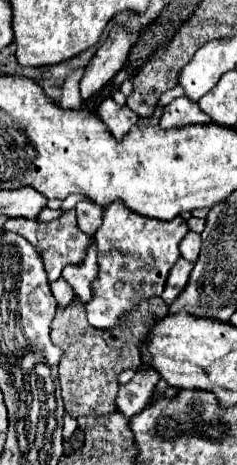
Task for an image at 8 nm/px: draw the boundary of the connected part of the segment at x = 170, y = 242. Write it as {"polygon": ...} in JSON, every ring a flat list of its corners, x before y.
{"polygon":[[122,200,106,206,102,226,94,234,98,244,100,278,94,282,94,298,86,304,88,322,100,330,116,328,142,300,160,296,170,268,180,258,178,244,188,230,186,220,180,216,174,220,154,220,136,214]]}

